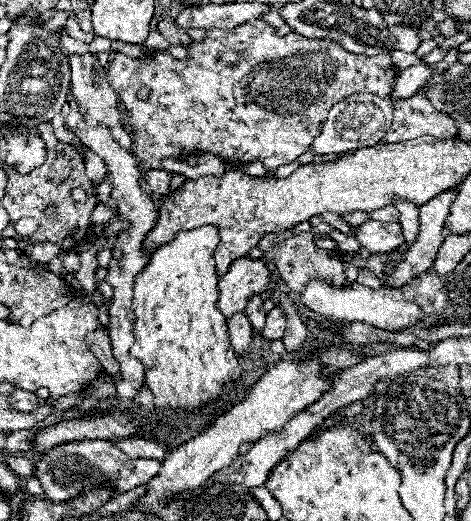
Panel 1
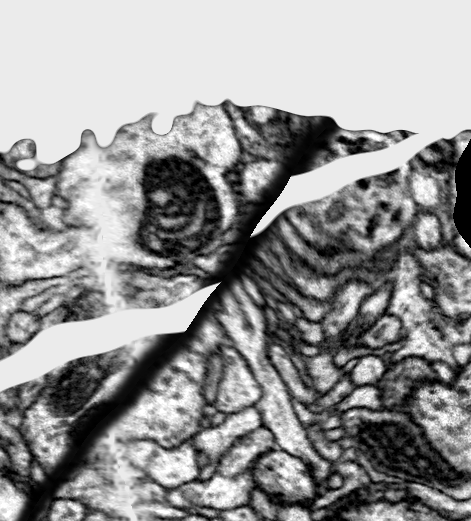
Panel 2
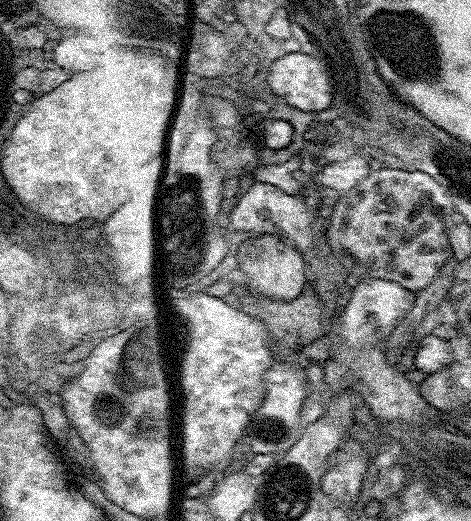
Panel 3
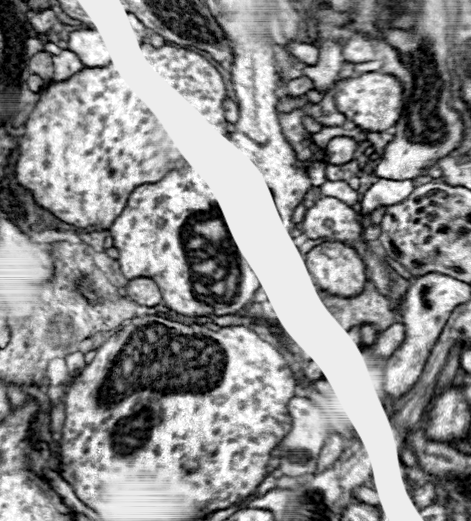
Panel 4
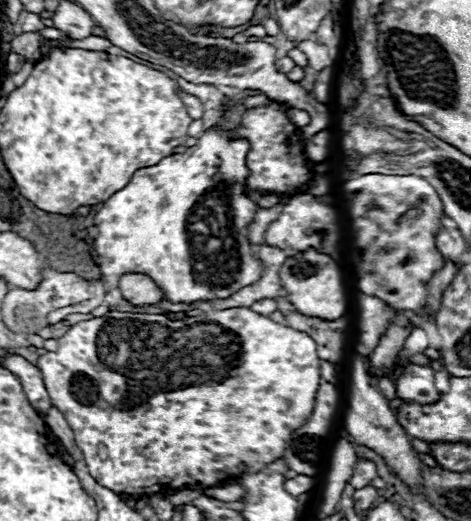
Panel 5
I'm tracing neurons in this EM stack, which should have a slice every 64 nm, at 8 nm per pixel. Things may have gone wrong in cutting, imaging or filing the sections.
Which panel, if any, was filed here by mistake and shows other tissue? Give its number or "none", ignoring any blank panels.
1

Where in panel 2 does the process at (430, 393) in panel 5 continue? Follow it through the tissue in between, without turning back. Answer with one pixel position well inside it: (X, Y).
(387, 330)

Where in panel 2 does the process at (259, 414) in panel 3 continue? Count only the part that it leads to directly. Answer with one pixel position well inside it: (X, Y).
(240, 391)

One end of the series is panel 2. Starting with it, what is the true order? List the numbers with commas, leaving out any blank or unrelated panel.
2, 4, 3, 5

